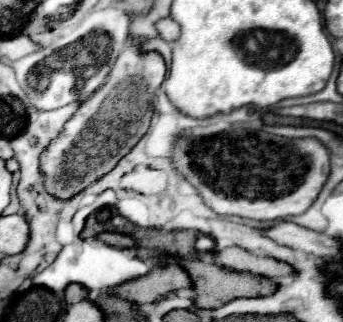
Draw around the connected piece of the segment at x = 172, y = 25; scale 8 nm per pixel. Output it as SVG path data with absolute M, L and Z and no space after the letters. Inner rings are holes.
M161 19L161 23L157 23L157 31L167 41L175 41L179 37L179 25L173 19Z

